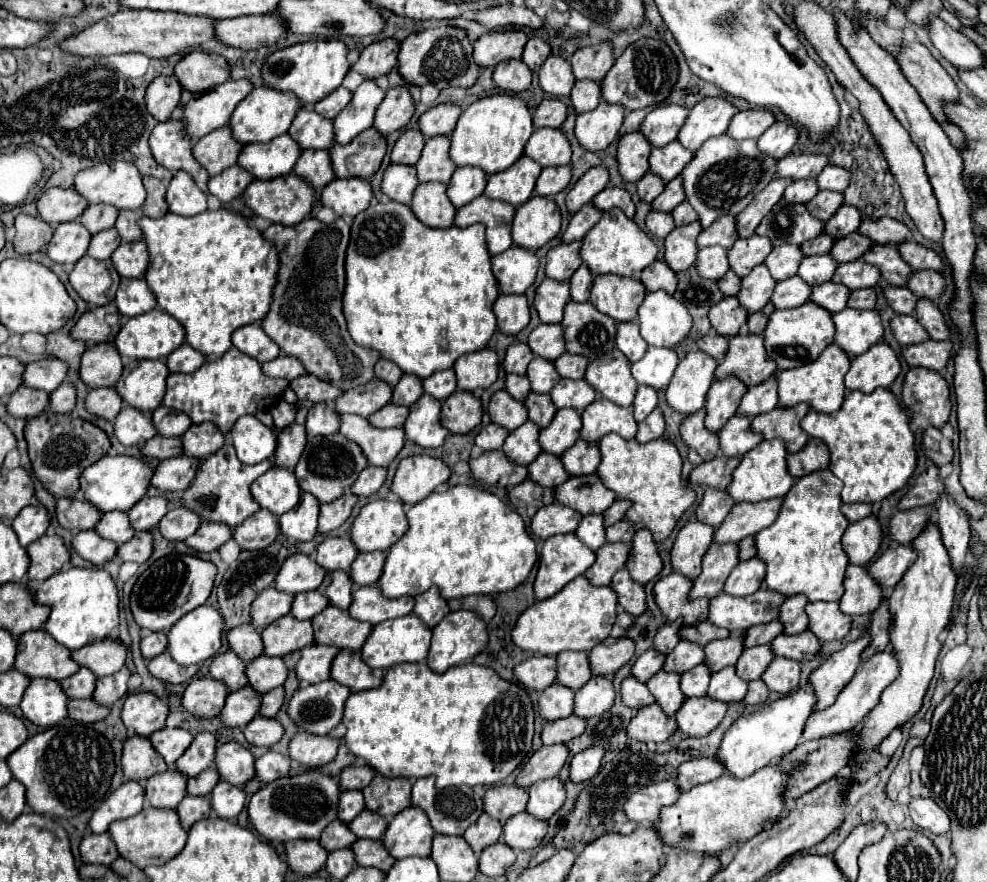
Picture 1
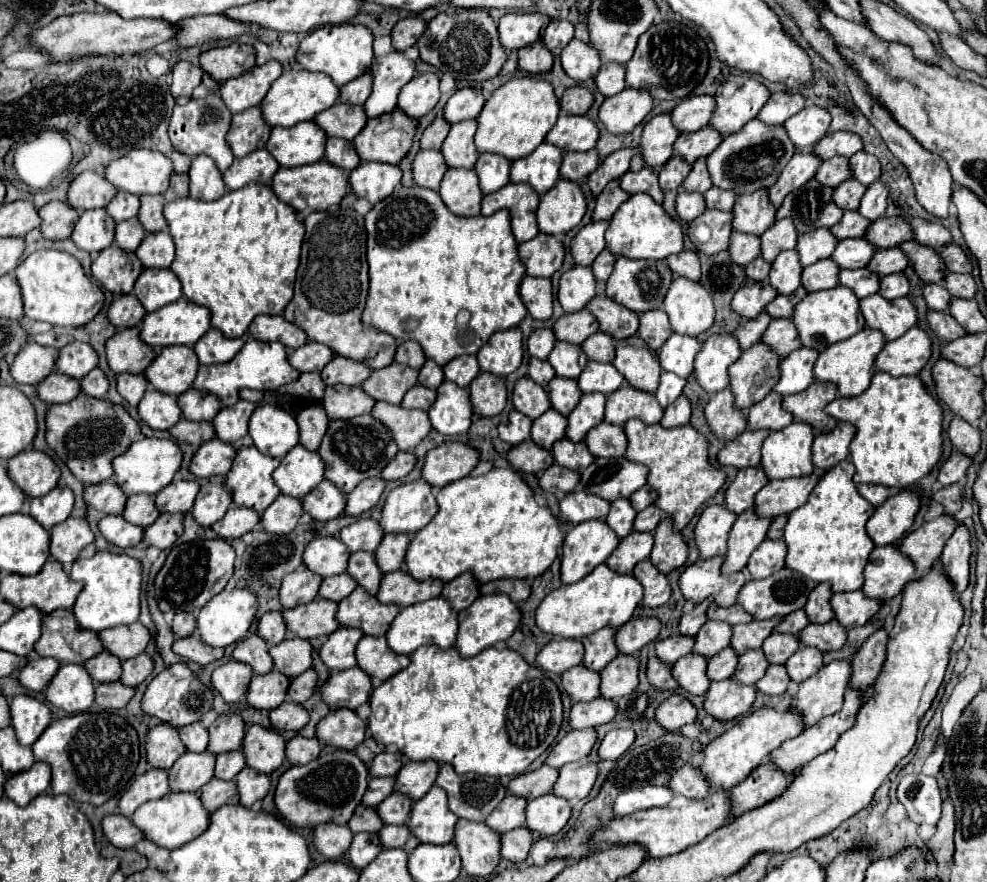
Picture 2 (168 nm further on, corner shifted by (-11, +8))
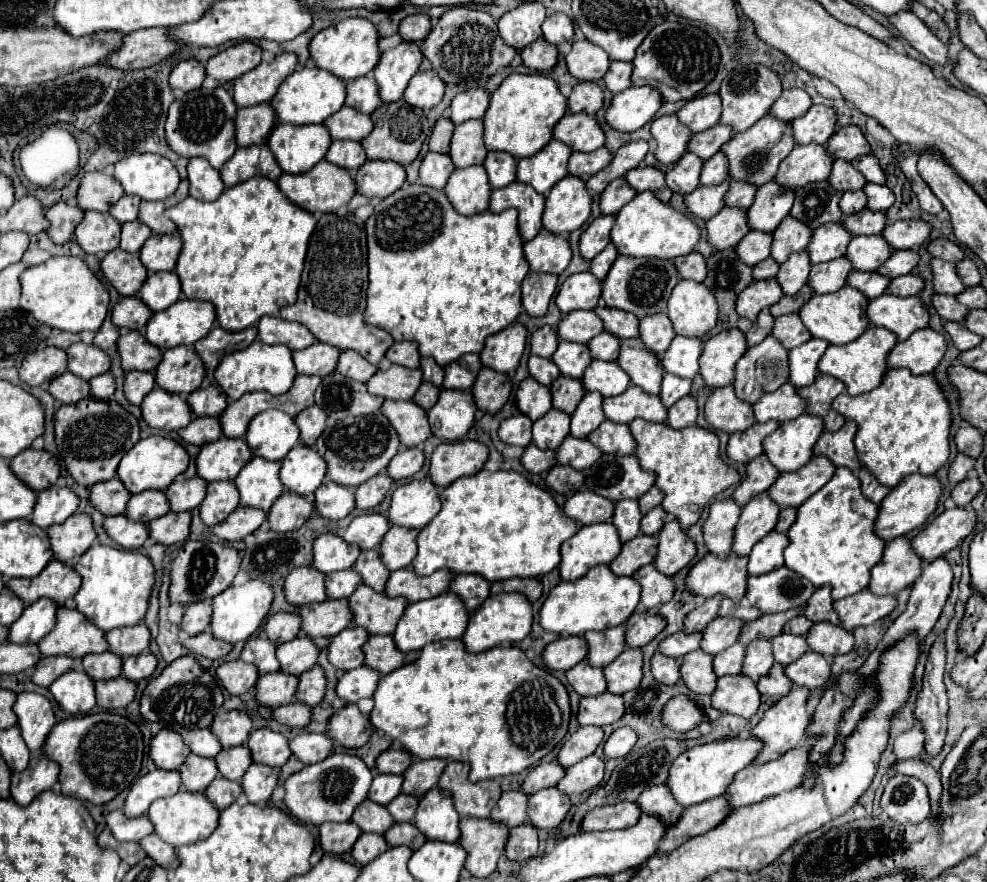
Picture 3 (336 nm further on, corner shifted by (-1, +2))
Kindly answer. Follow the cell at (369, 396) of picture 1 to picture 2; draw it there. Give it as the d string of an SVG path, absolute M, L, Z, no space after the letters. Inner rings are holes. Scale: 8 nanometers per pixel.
M392 363L384 369L372 371L370 379L362 383L362 389L366 391L366 395L370 395L376 401L400 405L404 393L416 385L416 377L418 377L416 369L400 363Z

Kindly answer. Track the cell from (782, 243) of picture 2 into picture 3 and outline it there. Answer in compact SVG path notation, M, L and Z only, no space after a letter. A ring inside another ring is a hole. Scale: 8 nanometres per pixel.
M786 217L772 235L774 235L772 257L778 263L784 263L794 251L806 249L812 237L812 229L808 229L808 225L804 225L802 221L796 221L794 217Z

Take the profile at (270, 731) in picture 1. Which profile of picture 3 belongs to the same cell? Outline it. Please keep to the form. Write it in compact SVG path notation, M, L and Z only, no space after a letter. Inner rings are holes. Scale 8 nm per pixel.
M288 703L274 709L274 719L286 727L306 727L312 717L312 707L304 703Z

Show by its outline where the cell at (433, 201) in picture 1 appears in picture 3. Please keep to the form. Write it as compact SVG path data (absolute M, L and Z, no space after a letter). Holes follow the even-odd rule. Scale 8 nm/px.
M472 165L466 169L456 169L446 187L444 193L448 195L454 209L462 215L474 215L488 209L492 187L488 185L488 177L484 173L484 165Z

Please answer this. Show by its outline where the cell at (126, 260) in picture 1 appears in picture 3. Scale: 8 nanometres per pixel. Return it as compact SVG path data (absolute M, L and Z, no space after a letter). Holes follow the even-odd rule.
M152 235L144 243L140 251L140 259L150 273L162 271L164 267L172 271L180 257L180 249L182 249L180 235Z

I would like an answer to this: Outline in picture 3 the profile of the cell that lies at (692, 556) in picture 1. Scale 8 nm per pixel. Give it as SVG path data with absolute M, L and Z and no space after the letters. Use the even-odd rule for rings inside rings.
M734 499L714 501L710 505L710 515L704 523L704 541L710 553L718 557L728 557L732 551L732 535L736 521L740 519L742 507L736 507Z

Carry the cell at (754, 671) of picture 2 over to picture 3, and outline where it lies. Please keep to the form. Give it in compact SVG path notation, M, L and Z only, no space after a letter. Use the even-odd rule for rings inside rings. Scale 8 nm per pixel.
M756 639L748 645L748 653L744 657L742 673L748 675L750 679L758 681L762 675L766 675L770 671L772 663L774 663L772 643L768 639Z

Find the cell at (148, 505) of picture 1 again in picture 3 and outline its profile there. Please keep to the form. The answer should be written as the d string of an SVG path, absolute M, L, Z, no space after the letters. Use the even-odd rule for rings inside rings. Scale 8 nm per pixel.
M192 477L186 481L174 481L166 489L166 497L170 501L172 511L192 511L206 497L206 481L200 477Z

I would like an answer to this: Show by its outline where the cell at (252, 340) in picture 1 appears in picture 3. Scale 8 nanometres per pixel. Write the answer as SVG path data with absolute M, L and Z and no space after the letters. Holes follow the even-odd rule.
M262 317L258 323L258 339L268 345L288 345L292 351L306 349L316 341L308 327L280 317Z

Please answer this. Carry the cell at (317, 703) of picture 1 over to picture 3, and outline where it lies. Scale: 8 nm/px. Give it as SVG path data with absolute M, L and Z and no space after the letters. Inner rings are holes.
M368 665L346 671L338 681L338 695L348 703L356 703L362 697L372 697L376 685L380 681L380 673Z

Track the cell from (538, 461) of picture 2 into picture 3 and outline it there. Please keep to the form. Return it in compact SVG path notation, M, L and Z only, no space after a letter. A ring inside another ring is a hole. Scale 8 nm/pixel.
M530 443L530 445L524 449L522 465L524 465L530 473L544 475L544 473L548 473L556 463L558 463L558 461L556 461L556 451L552 451L552 449L538 449L534 443Z

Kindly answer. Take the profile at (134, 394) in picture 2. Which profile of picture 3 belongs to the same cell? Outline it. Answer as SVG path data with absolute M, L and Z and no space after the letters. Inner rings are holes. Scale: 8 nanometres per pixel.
M130 371L124 381L124 393L130 403L140 405L140 401L156 387L156 379L152 371Z

